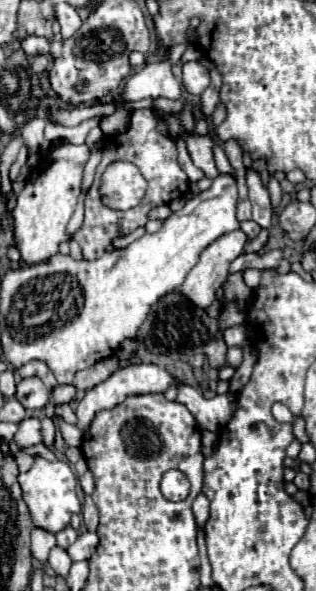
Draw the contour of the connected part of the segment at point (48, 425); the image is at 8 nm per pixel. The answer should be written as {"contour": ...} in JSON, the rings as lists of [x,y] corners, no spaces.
{"contour":[[[49,417],[41,419],[41,435],[43,435],[45,447],[51,449],[55,443],[55,421],[53,419],[49,419]]]}

